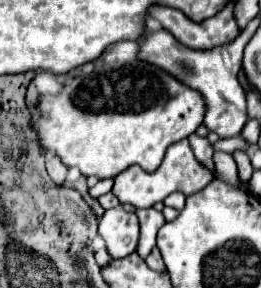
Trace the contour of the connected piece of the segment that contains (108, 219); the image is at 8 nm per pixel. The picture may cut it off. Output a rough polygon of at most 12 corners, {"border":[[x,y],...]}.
{"border":[[105,210],[99,234],[111,258],[137,248],[137,216]]}

